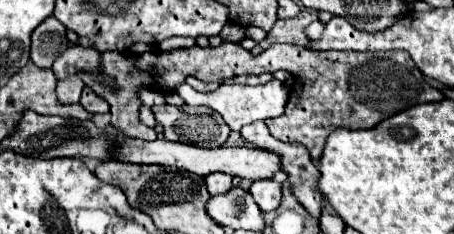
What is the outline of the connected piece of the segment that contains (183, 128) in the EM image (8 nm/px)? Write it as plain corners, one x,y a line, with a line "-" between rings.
153,106
153,116
167,140
193,142
203,148
217,148
229,138
231,128
207,106

